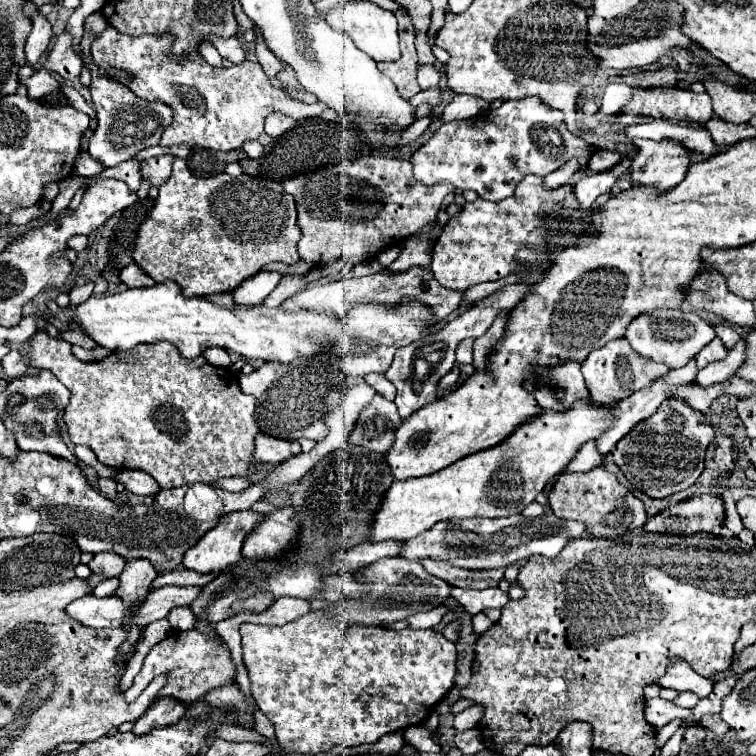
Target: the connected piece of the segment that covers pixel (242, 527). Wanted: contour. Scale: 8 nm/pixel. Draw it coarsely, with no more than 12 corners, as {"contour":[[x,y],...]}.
{"contour":[[234,511],[220,519],[182,565],[220,573],[242,559],[244,537],[260,513]]}

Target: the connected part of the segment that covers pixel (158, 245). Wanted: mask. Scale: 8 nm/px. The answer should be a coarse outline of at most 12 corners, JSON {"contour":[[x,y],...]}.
{"contour":[[175,159],[136,265],[184,295],[298,263],[278,181]]}

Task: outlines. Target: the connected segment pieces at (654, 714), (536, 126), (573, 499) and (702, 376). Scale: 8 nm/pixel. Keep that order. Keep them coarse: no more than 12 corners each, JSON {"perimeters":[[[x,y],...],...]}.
{"perimeters":[[[664,699],[646,701],[644,717],[654,729],[680,717],[690,719],[688,709]],[[536,97],[444,123],[410,157],[416,181],[514,195],[590,143]],[[604,467],[560,473],[548,491],[556,517],[590,537],[644,527],[646,511]],[[746,341],[726,359],[698,371],[698,385],[708,387],[734,375],[746,359]]]}

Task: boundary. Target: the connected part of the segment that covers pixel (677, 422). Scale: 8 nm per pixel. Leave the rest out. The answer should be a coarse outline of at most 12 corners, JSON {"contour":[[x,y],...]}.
{"contour":[[678,397],[612,449],[648,497],[688,489],[714,439]]}

